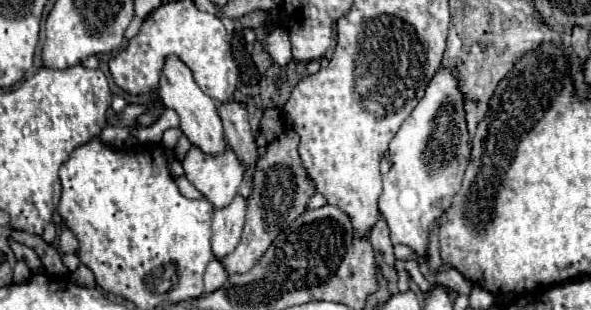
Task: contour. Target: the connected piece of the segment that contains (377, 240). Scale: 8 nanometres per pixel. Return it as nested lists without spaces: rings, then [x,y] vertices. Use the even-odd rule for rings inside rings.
[[[379,219],[377,225],[371,229],[369,243],[371,243],[373,249],[383,257],[383,261],[385,261],[389,267],[395,265],[395,257],[393,257],[393,247],[391,247],[391,239],[389,239],[389,231],[387,231],[387,223],[383,223],[383,219]]]

